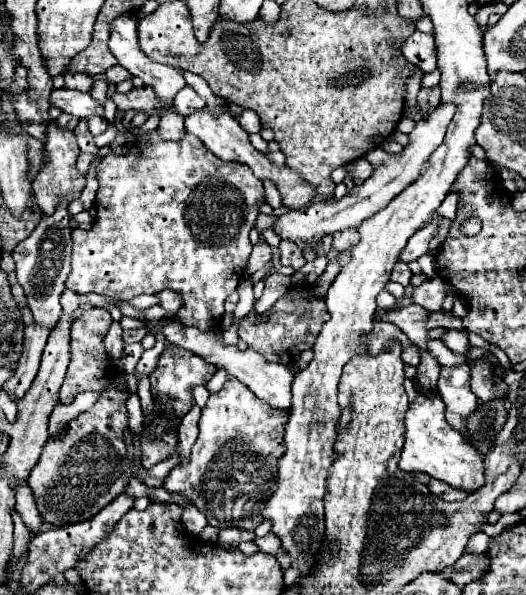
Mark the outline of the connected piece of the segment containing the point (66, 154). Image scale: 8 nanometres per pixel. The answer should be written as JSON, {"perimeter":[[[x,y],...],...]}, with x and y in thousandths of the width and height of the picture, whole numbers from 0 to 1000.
{"perimeter":[[[93,203],[89,224],[86,224],[86,250],[82,250],[89,274],[82,277],[82,284],[70,291],[70,297],[63,304],[63,328],[67,328],[67,338],[78,355],[101,355],[101,348],[108,348],[108,328],[124,328],[124,334],[131,334],[131,338],[139,338],[154,328],[154,321],[162,314],[162,294],[154,294],[150,284],[143,281],[150,257],[154,254],[146,247],[139,220],[108,213],[105,203]]]}

